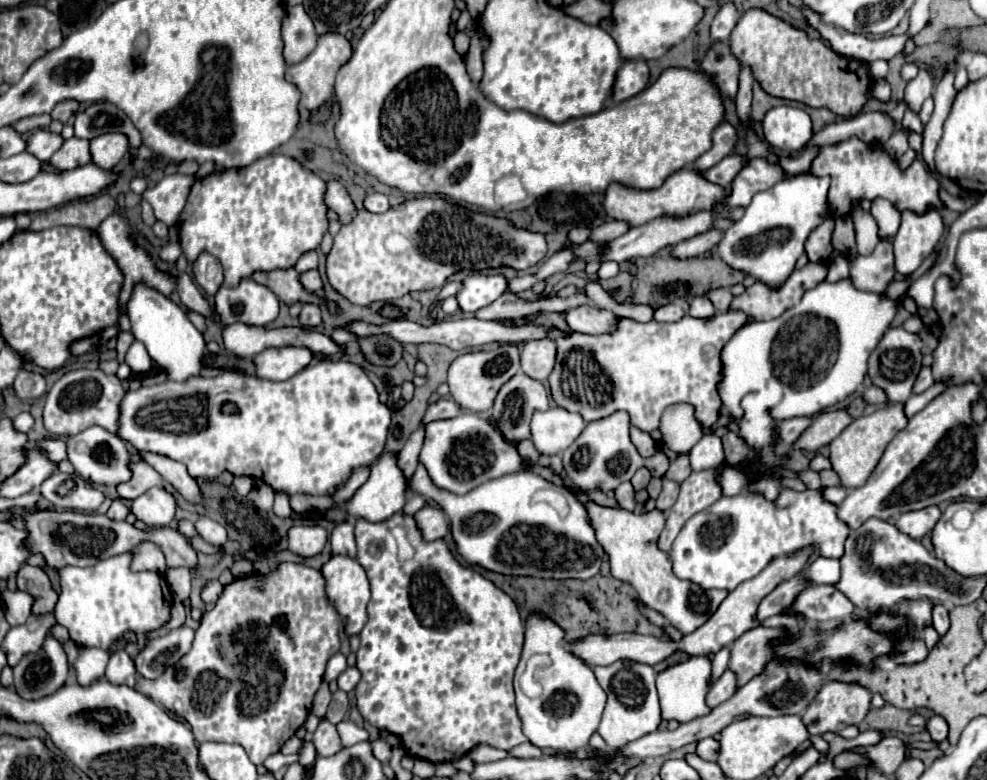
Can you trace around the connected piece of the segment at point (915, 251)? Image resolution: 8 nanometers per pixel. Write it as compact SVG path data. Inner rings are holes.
M928 208L924 214L902 212L900 230L892 240L896 270L900 274L912 274L936 248L942 234L944 222L938 208Z

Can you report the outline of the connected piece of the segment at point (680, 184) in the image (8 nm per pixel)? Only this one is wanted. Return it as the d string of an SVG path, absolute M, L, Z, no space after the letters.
M682 168L672 176L668 176L668 180L664 180L664 184L654 190L638 190L638 188L634 190L624 184L610 184L602 194L604 196L602 204L608 216L616 220L626 220L632 226L640 226L658 216L688 216L692 212L712 208L712 204L724 198L724 194L726 192L720 186L704 180L694 168Z

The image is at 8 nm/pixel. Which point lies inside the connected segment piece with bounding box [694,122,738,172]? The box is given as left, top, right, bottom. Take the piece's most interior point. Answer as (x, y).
(725, 137)

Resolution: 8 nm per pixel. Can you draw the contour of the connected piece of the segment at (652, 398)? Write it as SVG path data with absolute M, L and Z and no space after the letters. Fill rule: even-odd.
M740 310L716 312L704 320L686 314L678 322L638 322L626 316L620 316L620 324L616 332L604 336L584 336L580 332L560 332L556 326L550 326L556 332L558 356L556 366L548 378L552 396L558 406L566 406L572 412L578 412L586 422L600 420L604 416L614 414L616 410L626 410L634 426L644 432L654 432L660 426L660 418L664 408L672 404L692 404L694 416L704 428L712 428L718 420L718 410L722 400L718 396L716 384L720 380L720 350L732 338L732 334L748 322L748 316ZM580 348L582 352L594 352L604 374L612 380L612 396L608 402L594 404L576 404L568 400L560 392L560 372L564 364L564 356L572 350Z

